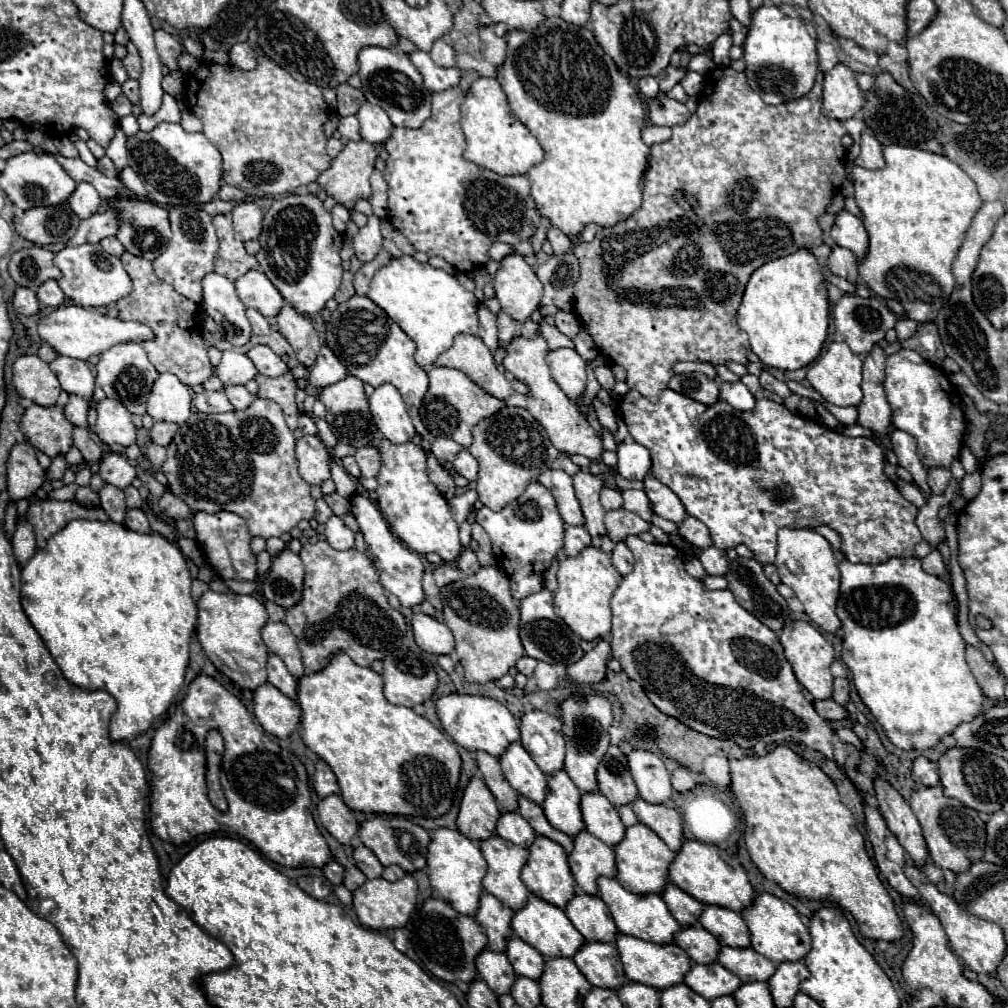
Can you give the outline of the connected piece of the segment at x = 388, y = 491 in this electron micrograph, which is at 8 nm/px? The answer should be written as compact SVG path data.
M374 440L382 452L382 468L376 476L378 480L378 508L386 516L392 532L414 552L428 554L436 552L444 562L454 562L462 544L458 538L458 524L454 522L446 498L428 480L426 474L426 454L412 442L392 444L388 440Z

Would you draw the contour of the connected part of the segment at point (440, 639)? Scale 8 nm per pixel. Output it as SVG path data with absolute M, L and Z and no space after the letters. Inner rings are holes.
M418 612L412 616L412 628L414 640L422 650L436 656L450 654L454 650L454 636L444 622Z

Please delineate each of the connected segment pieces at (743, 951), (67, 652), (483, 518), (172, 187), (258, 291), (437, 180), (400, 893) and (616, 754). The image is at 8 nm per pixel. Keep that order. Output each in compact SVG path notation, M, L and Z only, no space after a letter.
M724 946L720 948L718 962L742 982L766 982L776 972L776 964L752 948Z
M72 520L66 528L62 528L60 532L56 532L46 548L38 550L30 562L22 568L22 608L28 616L28 620L32 622L32 626L36 628L36 632L40 634L40 638L44 640L46 648L50 650L54 662L60 666L64 678L68 682L72 682L78 688L84 690L106 690L108 694L114 696L114 700L118 702L118 710L112 716L110 722L110 738L112 742L128 742L140 734L144 734L174 702L176 694L180 692L182 684L184 684L184 674L186 674L186 666L188 666L188 650L190 650L190 636L196 628L196 620L198 620L198 610L196 604L190 596L190 572L186 566L186 560L180 552L178 546L170 544L164 536L160 534L138 534L122 524L116 522L94 522L94 520Z
M530 482L524 494L510 502L504 510L492 512L490 508L480 508L476 520L490 536L496 560L510 578L512 598L522 600L528 594L542 590L544 572L550 568L564 544L564 520L558 514L552 492L538 482Z
M162 122L152 132L138 132L128 138L128 162L130 168L138 174L144 188L148 190L148 198L162 206L194 206L206 204L218 196L222 188L222 156L218 148L204 134L190 134L180 124Z
M250 270L236 280L236 294L246 308L256 308L266 318L276 316L284 306L282 294L258 270Z
M460 88L432 94L432 116L424 122L424 126L418 130L394 128L392 136L384 144L388 150L384 180L388 182L388 222L406 236L414 250L420 250L428 256L440 256L458 272L472 272L490 262L488 248L494 242L516 244L530 240L540 226L540 214L534 198L530 196L530 182L524 174L500 176L464 160L462 152L466 148L466 140L460 128L462 102L464 96Z
M406 874L398 882L386 882L384 878L368 880L358 890L354 890L354 910L362 926L372 930L394 930L404 928L410 920L410 914L416 908L418 898L418 884L412 874Z
M610 746L598 766L598 788L614 804L632 804L638 798L638 788L628 770L626 754L620 746Z

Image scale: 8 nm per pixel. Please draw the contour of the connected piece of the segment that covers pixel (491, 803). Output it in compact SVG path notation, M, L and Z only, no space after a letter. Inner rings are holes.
M472 778L458 814L458 830L472 842L482 842L496 836L496 820L500 810L492 792L480 778Z

